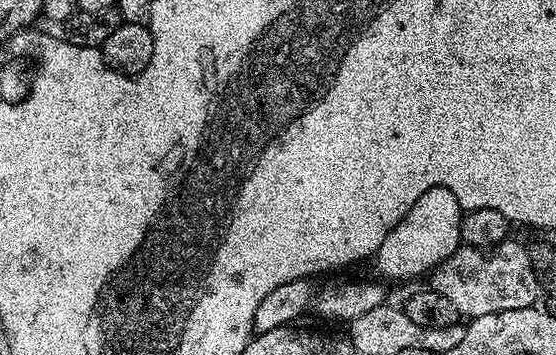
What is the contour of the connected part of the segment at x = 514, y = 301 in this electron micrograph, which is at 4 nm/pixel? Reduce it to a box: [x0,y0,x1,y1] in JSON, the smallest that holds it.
[428,239,539,319]

